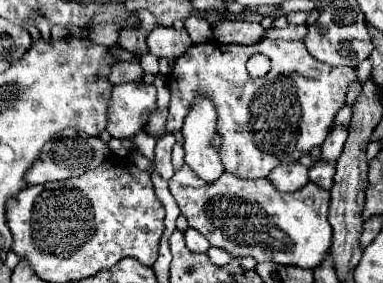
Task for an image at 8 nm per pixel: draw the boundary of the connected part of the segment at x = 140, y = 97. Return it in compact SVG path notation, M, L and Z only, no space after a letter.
M128 82L112 88L108 106L108 134L112 138L134 138L156 110L156 88L146 82Z

